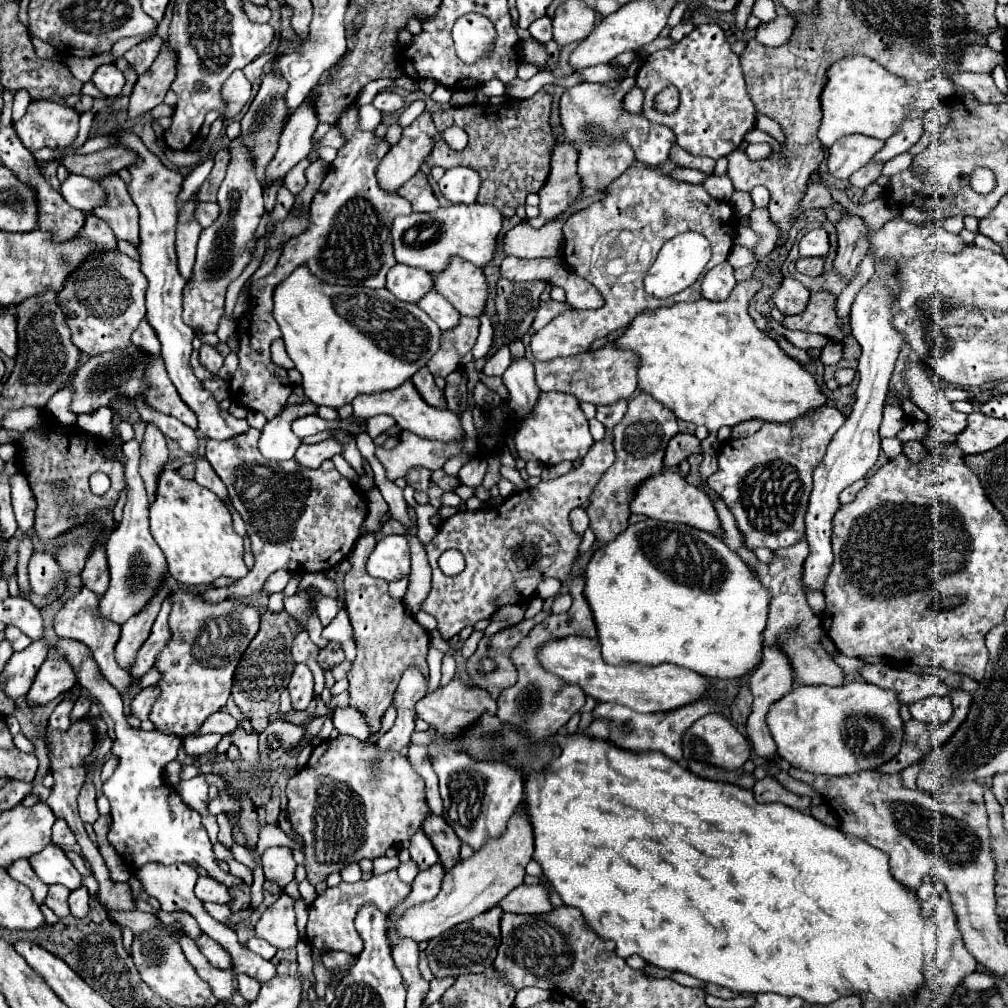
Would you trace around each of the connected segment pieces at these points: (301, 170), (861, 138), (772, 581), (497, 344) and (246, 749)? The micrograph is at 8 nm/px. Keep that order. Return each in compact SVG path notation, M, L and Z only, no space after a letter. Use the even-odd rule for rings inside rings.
M305 159L299 161L289 173L287 177L283 179L283 185L293 193L293 195L299 195L301 189L305 187Z
M865 135L841 137L829 147L829 173L837 179L849 179L857 169L867 165L873 155L883 149L883 145L885 141Z
M803 537L799 543L777 549L775 559L771 563L755 563L755 571L759 581L771 591L771 605L769 605L769 623L765 629L765 645L779 645L795 663L795 683L801 685L841 685L843 683L843 669L827 655L815 655L811 651L811 639L819 635L821 619L813 615L811 607L807 605L807 597L801 585L803 575L803 561L809 555L807 539Z
M499 279L497 283L497 327L493 337L493 349L485 355L489 359L503 345L521 339L535 317L539 307L539 295L545 289L545 281L511 283L509 279Z
M243 727L231 731L231 745L235 745L245 763L255 765L259 763L259 749L257 749L257 733L245 733Z

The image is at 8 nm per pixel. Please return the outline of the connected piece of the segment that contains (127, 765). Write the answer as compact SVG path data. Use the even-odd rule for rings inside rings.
M59 639L55 649L73 663L79 685L85 687L115 721L115 743L113 743L111 755L117 759L117 769L103 783L103 795L107 795L111 803L111 827L109 827L107 839L115 847L115 851L121 857L125 857L133 867L143 867L147 863L171 865L171 863L195 861L199 867L203 867L209 873L211 879L223 883L229 889L237 887L241 879L233 877L231 873L223 871L217 865L211 849L211 841L201 823L201 815L193 811L173 787L165 787L163 771L165 771L165 765L177 757L181 739L175 735L163 735L157 731L143 733L139 729L133 729L123 719L125 715L123 715L123 701L119 691L107 679L99 683L101 671L91 651L83 643Z

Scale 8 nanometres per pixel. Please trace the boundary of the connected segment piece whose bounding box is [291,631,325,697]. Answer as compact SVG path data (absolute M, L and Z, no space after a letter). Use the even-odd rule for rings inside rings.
M303 631L303 633L299 633L295 637L291 653L293 653L295 663L305 663L313 671L313 677L315 677L315 697L319 697L321 691L323 691L323 687L325 687L325 675L323 675L323 669L317 663L319 647L309 639L307 631Z

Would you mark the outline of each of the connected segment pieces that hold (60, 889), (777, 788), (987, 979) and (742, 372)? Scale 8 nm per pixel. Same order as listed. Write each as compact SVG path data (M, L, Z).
M51 885L49 895L45 899L45 905L57 915L57 917L67 917L69 915L69 905L67 905L69 891L63 885Z
M765 777L761 781L755 783L753 787L753 793L755 793L755 799L759 803L783 803L783 805L789 805L793 809L799 809L799 811L809 811L811 807L811 797L805 797L805 795L795 795L791 791L787 791L775 777Z
M971 973L967 979L965 979L965 987L969 991L985 991L985 989L991 989L995 987L995 979L989 975L989 973Z
M751 275L747 281L739 281L731 297L723 303L707 303L699 299L695 303L677 303L637 315L625 335L617 339L617 345L635 351L641 357L639 387L669 407L679 419L705 425L711 435L715 435L719 427L735 427L749 419L785 425L821 409L827 403L827 397L817 387L815 377L795 359L787 357L769 335L759 331L747 313L749 301L759 289L761 281Z

